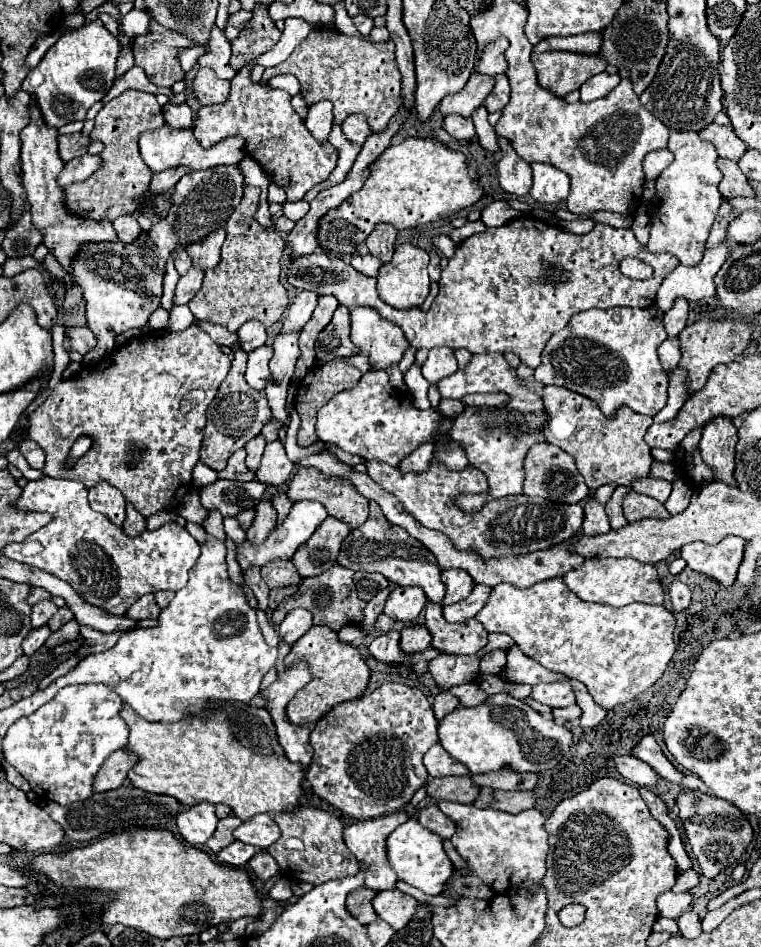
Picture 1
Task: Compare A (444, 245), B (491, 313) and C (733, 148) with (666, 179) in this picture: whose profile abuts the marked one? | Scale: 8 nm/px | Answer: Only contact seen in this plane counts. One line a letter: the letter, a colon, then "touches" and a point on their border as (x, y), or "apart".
A: apart
B: touches (662, 252)
C: touches (709, 142)

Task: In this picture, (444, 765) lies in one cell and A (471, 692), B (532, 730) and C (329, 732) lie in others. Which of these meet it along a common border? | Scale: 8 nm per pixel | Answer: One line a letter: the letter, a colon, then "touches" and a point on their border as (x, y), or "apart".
A: apart
B: touches (454, 757)
C: touches (423, 760)

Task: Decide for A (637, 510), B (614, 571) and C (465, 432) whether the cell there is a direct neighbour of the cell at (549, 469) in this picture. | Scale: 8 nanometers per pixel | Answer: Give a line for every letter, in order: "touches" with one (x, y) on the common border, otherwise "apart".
A: apart
B: apart
C: touches (523, 464)

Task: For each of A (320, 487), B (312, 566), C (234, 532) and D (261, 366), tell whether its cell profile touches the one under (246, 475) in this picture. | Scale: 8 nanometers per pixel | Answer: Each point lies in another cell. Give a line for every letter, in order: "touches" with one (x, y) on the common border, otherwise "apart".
A: apart
B: apart
C: apart
D: apart

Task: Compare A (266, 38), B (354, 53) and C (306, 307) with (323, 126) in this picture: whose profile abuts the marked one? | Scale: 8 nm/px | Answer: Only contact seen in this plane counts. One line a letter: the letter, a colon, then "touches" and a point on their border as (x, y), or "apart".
A: apart
B: touches (332, 107)
C: apart

